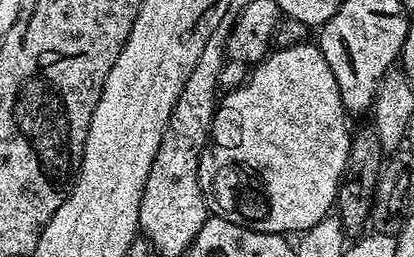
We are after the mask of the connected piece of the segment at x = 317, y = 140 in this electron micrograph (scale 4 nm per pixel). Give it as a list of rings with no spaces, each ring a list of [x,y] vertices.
[[[308,40],[295,44],[293,47],[274,49],[266,54],[264,62],[256,63],[255,69],[248,75],[248,78],[245,79],[245,82],[240,87],[236,90],[228,91],[220,99],[219,106],[222,111],[226,110],[227,113],[234,114],[237,117],[237,143],[234,146],[227,147],[218,156],[217,167],[213,170],[213,194],[211,190],[211,202],[215,210],[215,205],[217,205],[216,213],[222,218],[231,220],[240,226],[246,226],[246,228],[255,232],[283,235],[288,235],[290,233],[289,230],[304,232],[311,229],[313,225],[319,224],[319,220],[330,217],[337,200],[337,190],[341,187],[345,177],[345,165],[349,155],[351,129],[349,130],[348,120],[350,121],[350,119],[347,117],[345,105],[339,96],[339,84],[335,84],[335,72],[331,72],[331,68],[323,56],[320,45]]]

